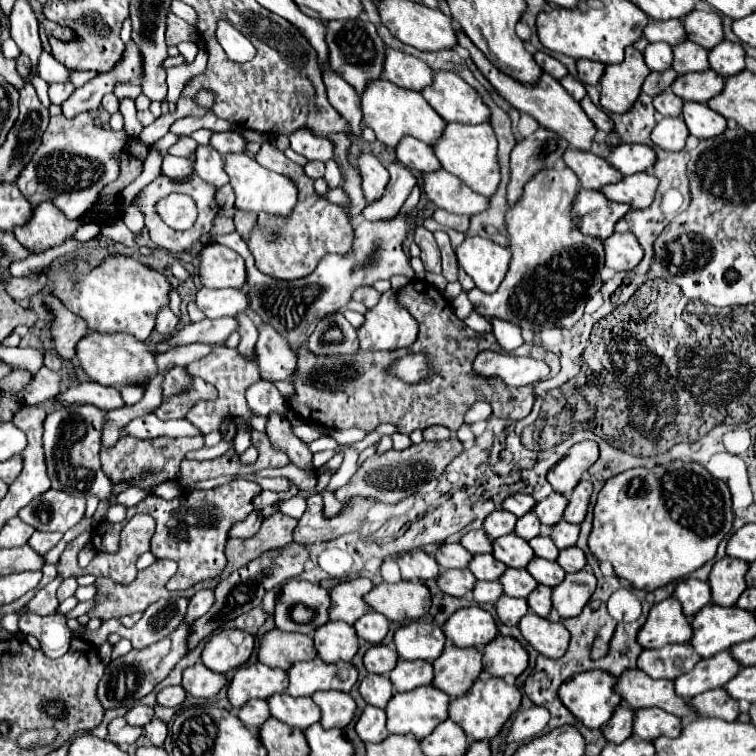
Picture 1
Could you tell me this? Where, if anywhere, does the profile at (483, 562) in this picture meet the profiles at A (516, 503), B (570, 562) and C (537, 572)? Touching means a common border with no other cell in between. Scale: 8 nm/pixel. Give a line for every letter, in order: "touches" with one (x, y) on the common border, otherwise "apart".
A: apart
B: apart
C: apart

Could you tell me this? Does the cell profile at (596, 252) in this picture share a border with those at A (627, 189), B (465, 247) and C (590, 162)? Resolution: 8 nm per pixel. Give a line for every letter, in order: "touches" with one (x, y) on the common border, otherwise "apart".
A: apart
B: touches (502, 278)
C: touches (574, 173)

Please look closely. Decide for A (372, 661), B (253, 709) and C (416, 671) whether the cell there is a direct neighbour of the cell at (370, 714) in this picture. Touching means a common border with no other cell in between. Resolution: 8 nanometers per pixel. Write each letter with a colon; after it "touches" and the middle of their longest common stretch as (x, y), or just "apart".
A: apart
B: apart
C: apart

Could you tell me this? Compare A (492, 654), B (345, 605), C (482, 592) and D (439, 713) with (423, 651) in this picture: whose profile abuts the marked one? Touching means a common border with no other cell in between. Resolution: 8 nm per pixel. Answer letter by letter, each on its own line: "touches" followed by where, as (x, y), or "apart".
A: apart
B: apart
C: apart
D: apart

